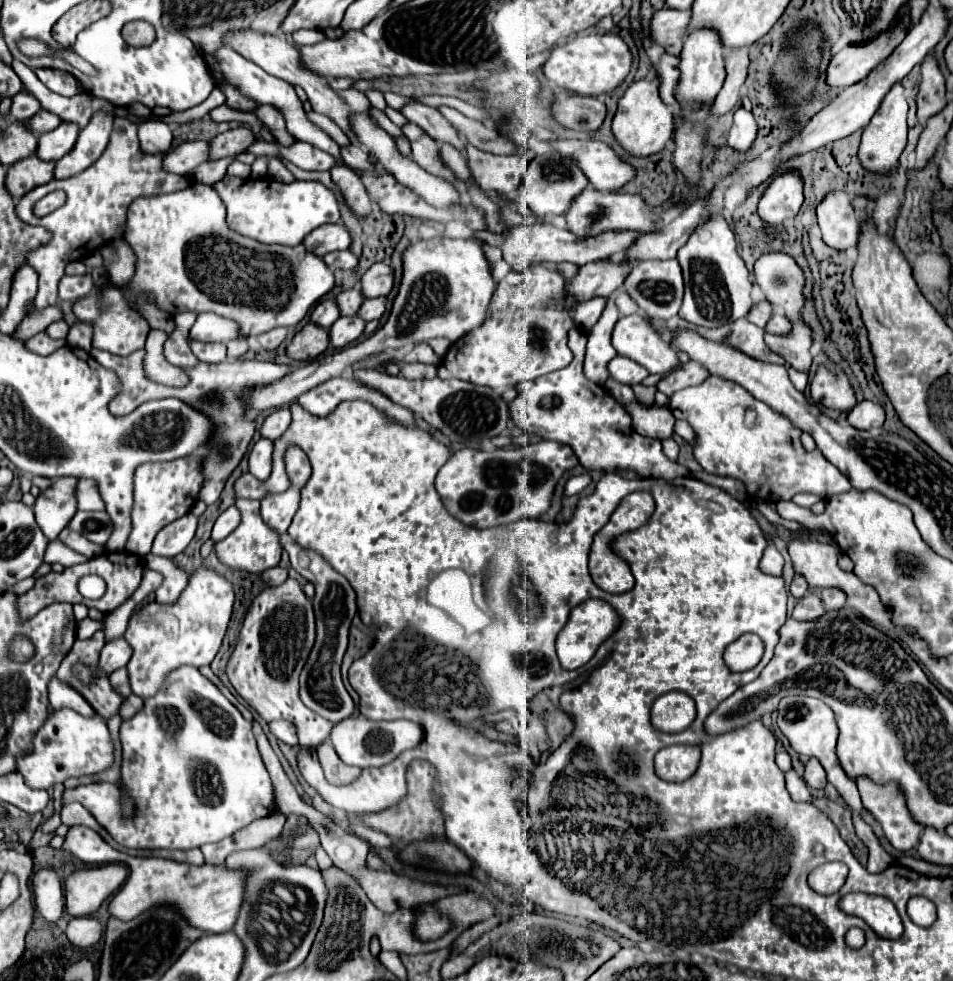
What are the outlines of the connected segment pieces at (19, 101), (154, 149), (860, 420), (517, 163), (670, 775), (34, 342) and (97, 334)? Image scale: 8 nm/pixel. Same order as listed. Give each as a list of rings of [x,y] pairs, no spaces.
[[[20,92],[20,94],[16,94],[16,96],[12,98],[10,116],[16,118],[18,122],[30,120],[38,110],[40,110],[40,102],[38,102],[34,96],[30,96],[30,94]]]
[[[148,120],[138,126],[138,140],[144,154],[164,154],[172,144],[172,130],[164,122]]]
[[[862,400],[848,412],[848,424],[858,430],[880,428],[884,424],[884,408],[880,404]]]
[[[466,144],[466,156],[470,162],[470,172],[478,186],[502,194],[512,194],[520,188],[526,176],[526,164],[530,160],[530,156],[524,152],[512,156],[496,156],[482,152],[470,144]]]
[[[670,746],[656,754],[654,770],[666,782],[682,782],[690,778],[700,762],[700,746]]]
[[[40,332],[32,338],[26,340],[26,348],[30,352],[36,352],[36,354],[42,354],[42,356],[48,356],[52,354],[54,350],[58,350],[60,346],[66,346],[66,340],[52,340],[46,332]]]
[[[108,288],[102,296],[94,298],[94,296],[86,296],[74,302],[74,314],[78,316],[78,320],[82,322],[92,322],[94,326],[94,340],[92,346],[98,350],[106,350],[110,354],[116,356],[128,356],[134,350],[144,348],[146,336],[150,332],[150,326],[144,322],[144,318],[134,312],[126,298],[122,296],[122,292],[118,288]]]

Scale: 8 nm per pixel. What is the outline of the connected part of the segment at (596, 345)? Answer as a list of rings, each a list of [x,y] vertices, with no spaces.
[[[608,298],[606,310],[602,312],[602,318],[590,328],[588,332],[588,350],[586,350],[586,362],[584,362],[584,374],[588,380],[596,384],[604,384],[608,378],[608,362],[616,356],[616,350],[610,342],[610,334],[614,330],[614,324],[618,322],[618,308],[614,304],[614,298]]]

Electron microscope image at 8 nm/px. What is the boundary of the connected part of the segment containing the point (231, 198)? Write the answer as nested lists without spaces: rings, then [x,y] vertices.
[[[226,174],[212,186],[228,210],[226,222],[230,230],[254,238],[258,242],[296,246],[318,226],[334,224],[340,220],[336,196],[322,182],[294,180],[290,184],[284,184],[274,180],[272,176],[238,178]]]

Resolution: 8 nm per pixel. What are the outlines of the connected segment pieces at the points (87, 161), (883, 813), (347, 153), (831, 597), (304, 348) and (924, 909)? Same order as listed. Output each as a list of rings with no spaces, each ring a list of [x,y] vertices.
[[[94,112],[88,126],[80,130],[78,142],[74,144],[74,148],[56,162],[54,178],[62,180],[68,176],[74,176],[86,170],[90,164],[94,164],[110,140],[112,122],[114,122],[114,116],[110,112]]]
[[[858,778],[858,790],[864,808],[880,822],[884,836],[898,852],[916,848],[922,826],[916,824],[906,810],[904,794],[896,784],[878,786],[868,778]]]
[[[348,144],[348,146],[340,148],[340,158],[344,160],[344,164],[348,164],[352,168],[374,170],[374,166],[368,162],[368,154],[360,146],[356,146],[356,144]]]
[[[826,588],[822,590],[822,602],[826,610],[842,610],[846,606],[846,594],[838,588]]]
[[[306,324],[286,346],[286,354],[292,360],[308,362],[314,360],[318,354],[322,354],[328,348],[328,332],[316,324]]]
[[[914,896],[910,898],[908,902],[908,916],[912,918],[914,924],[918,926],[930,926],[936,918],[936,906],[928,900],[928,898],[922,898],[922,896]]]

